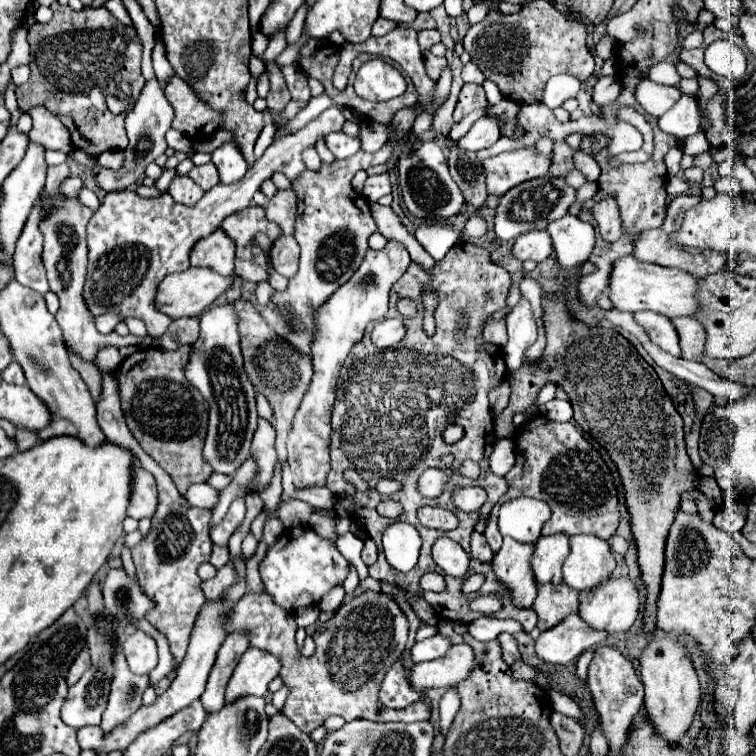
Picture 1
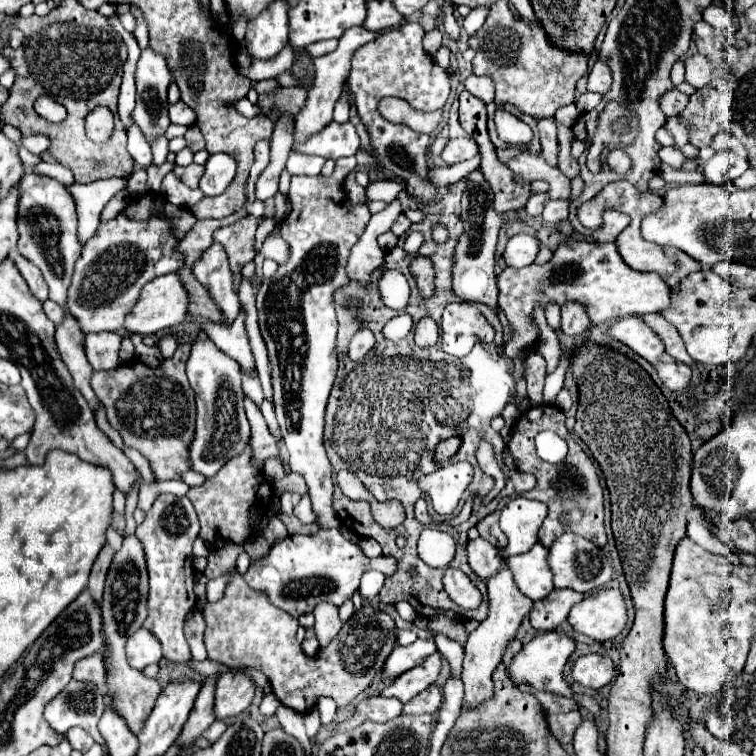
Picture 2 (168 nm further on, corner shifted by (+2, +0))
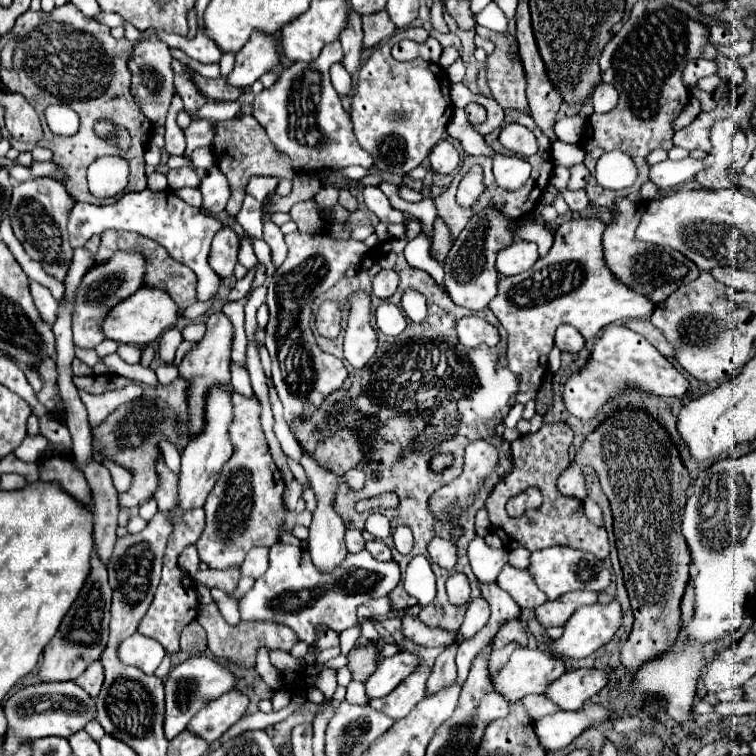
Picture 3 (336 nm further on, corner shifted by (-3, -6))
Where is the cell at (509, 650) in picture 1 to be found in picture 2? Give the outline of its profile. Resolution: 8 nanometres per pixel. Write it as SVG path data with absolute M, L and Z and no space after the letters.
M502 557L502 569L490 577L488 581L488 599L490 599L490 613L488 617L478 625L468 635L466 643L466 653L464 653L464 671L462 671L462 681L464 681L464 705L480 705L490 697L490 677L496 669L496 665L504 657L504 649L510 645L512 639L516 639L516 631L522 625L522 619L530 613L532 601L518 593L518 585L514 585L514 577L510 577L510 569L506 569L506 559Z

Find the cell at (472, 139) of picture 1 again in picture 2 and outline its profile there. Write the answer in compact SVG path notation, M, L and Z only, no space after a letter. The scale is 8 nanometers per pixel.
M458 137L458 139L450 139L446 149L442 151L442 159L448 163L448 165L454 165L458 161L464 161L464 159L472 159L474 155L478 155L480 149L478 149L478 143L472 139L472 137Z

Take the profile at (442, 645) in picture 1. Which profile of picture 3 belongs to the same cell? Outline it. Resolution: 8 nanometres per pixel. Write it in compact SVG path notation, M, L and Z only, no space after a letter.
M401 651L393 657L381 659L377 663L377 669L373 675L369 675L369 679L365 681L365 693L369 699L377 699L377 697L385 697L389 695L389 691L393 691L407 675L411 675L419 665L417 655Z

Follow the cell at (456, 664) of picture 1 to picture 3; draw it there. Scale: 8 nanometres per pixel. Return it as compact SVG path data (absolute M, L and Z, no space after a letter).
M417 667L411 673L411 677L407 677L395 691L381 699L369 701L369 705L395 721L405 719L411 713L411 709L425 697L425 681L429 675L431 675L429 667Z

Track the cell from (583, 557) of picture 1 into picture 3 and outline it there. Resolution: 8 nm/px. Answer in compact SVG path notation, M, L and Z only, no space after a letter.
M551 547L543 551L531 553L531 563L529 563L529 573L539 585L539 589L553 601L561 597L563 593L577 591L577 589L589 589L589 591L605 591L607 585L611 583L611 573L605 567L605 563L589 553L583 553L579 549L571 547Z

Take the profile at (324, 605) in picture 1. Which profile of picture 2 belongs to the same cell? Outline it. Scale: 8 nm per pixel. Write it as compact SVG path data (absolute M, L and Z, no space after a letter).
M322 603L316 605L316 609L312 611L316 617L316 637L318 637L319 649L324 649L332 641L332 635L336 635L342 627L342 621L338 617L338 609L334 609L334 605L330 603Z

